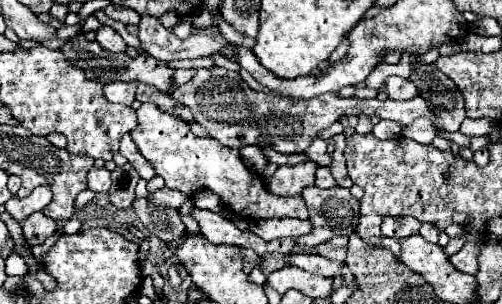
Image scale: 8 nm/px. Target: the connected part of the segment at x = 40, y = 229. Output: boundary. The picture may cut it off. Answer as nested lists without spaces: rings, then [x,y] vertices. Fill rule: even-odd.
[[[33,213],[31,217],[27,217],[27,221],[23,221],[21,227],[23,227],[23,235],[27,243],[35,247],[43,243],[47,237],[51,237],[51,233],[55,233],[57,223],[47,219],[43,213]]]

